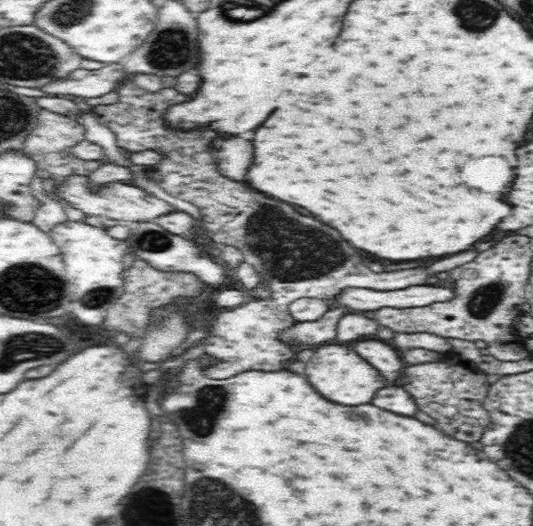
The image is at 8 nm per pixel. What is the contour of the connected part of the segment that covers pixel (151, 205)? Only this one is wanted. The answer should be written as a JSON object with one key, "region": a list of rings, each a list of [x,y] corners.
{"region":[[[71,175],[71,177],[67,177],[67,183],[63,187],[55,188],[52,193],[60,199],[65,199],[66,207],[77,208],[88,216],[98,215],[126,224],[151,222],[156,217],[175,210],[175,207],[171,206],[165,200],[155,197],[139,186],[131,185],[131,183],[111,182],[101,186],[97,192],[93,192],[89,188],[89,176],[83,175]]]}

